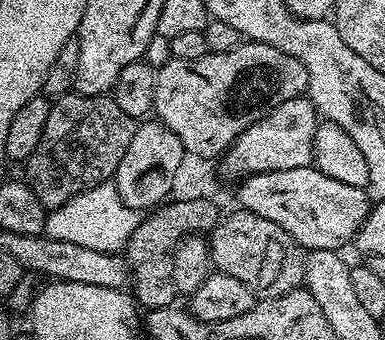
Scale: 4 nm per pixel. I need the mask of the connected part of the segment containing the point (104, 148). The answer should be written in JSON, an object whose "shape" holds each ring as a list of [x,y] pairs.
{"shape":[[[71,91],[57,98],[48,111],[48,123],[44,123],[44,131],[40,134],[40,143],[36,143],[36,151],[24,163],[24,180],[36,191],[36,199],[47,211],[59,209],[68,199],[80,195],[97,185],[105,185],[113,178],[120,167],[120,159],[124,159],[124,151],[128,151],[128,143],[132,143],[132,135],[136,135],[139,122],[132,115],[124,115],[120,107],[116,107],[113,96],[86,97],[83,93]]]}

